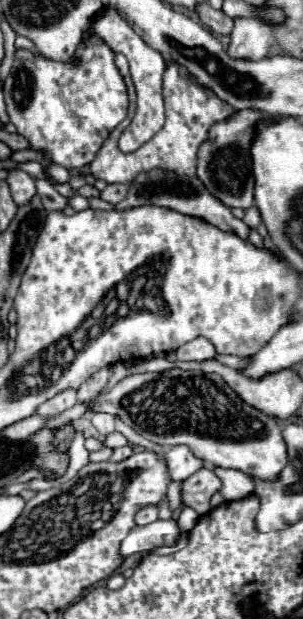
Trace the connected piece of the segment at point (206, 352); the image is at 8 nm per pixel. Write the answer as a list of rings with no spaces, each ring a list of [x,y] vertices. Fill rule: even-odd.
[[[195,338],[175,350],[177,360],[209,360],[215,358],[215,346],[207,338]]]

